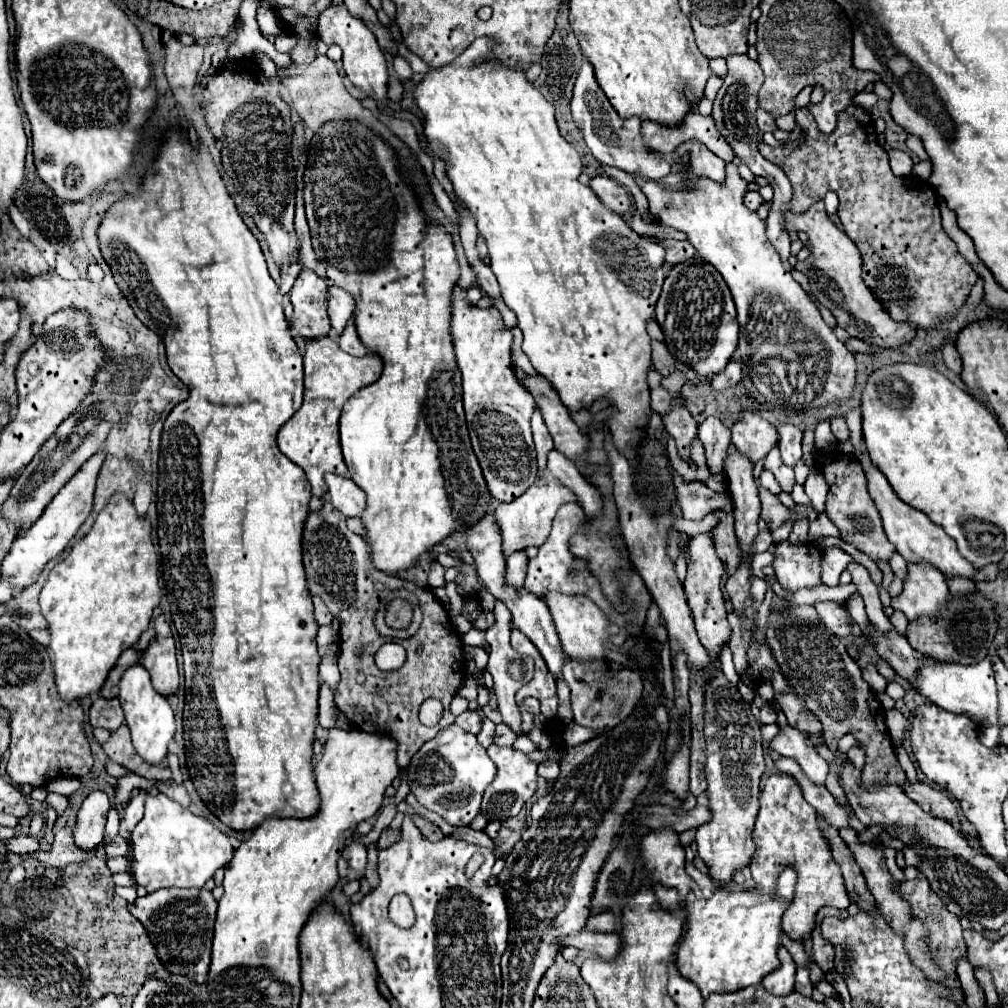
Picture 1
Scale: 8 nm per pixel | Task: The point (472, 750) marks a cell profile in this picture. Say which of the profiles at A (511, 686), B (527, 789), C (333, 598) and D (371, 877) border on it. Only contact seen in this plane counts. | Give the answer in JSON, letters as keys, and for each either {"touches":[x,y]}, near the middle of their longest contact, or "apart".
{"A":"apart","B":{"touches":[493,778]},"C":{"touches":[424,743]},"D":"apart"}

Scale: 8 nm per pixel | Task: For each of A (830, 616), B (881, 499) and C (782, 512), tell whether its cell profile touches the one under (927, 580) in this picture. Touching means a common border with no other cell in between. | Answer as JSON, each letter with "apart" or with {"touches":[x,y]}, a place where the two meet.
{"A":"apart","B":{"touches":[932,566]},"C":"apart"}

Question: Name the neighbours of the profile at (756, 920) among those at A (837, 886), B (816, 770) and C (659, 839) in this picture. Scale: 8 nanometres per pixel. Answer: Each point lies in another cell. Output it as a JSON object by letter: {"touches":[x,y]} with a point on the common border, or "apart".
{"A":{"touches":[773,891]},"B":"apart","C":{"touches":[695,893]}}

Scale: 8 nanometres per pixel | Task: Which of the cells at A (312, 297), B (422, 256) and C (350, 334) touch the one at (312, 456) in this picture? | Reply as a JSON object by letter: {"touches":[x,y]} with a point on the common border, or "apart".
{"A":{"touches":[316,337]},"B":{"touches":[346,401]},"C":{"touches":[349,352]}}

